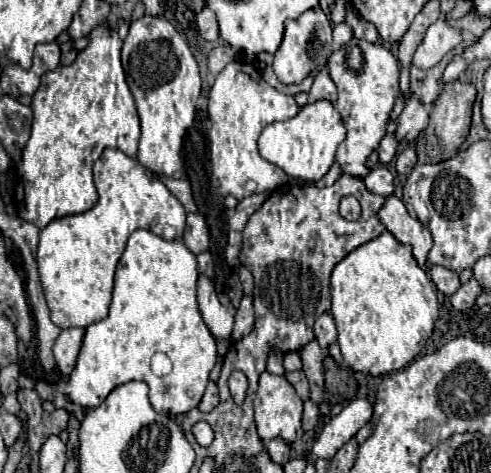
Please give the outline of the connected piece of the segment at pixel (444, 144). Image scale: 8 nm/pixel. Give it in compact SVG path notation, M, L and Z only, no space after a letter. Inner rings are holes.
M453 81L451 85L445 85L443 93L437 97L437 101L433 105L433 111L429 117L429 127L425 129L425 133L421 133L417 137L415 149L417 149L419 163L441 163L441 161L451 159L459 151L459 147L463 145L463 141L467 139L467 133L469 133L473 103L475 103L475 87L471 83ZM433 135L437 137L437 143L435 143Z

